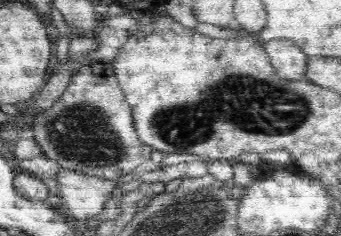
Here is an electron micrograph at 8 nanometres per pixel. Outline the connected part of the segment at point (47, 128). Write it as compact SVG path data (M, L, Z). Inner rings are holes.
M90 64L80 67L76 72L74 72L69 85L65 92L48 108L48 110L42 110L40 116L32 122L34 124L34 138L36 138L36 143L40 147L43 156L50 158L57 162L61 168L68 170L74 170L76 172L81 172L82 174L92 175L96 178L120 178L128 173L132 173L132 170L136 168L139 164L142 164L145 160L150 159L150 153L153 148L140 142L138 138L138 133L135 129L135 122L133 121L132 107L126 102L123 90L119 87L119 82L117 81L113 64L99 64L97 67L93 67Z

